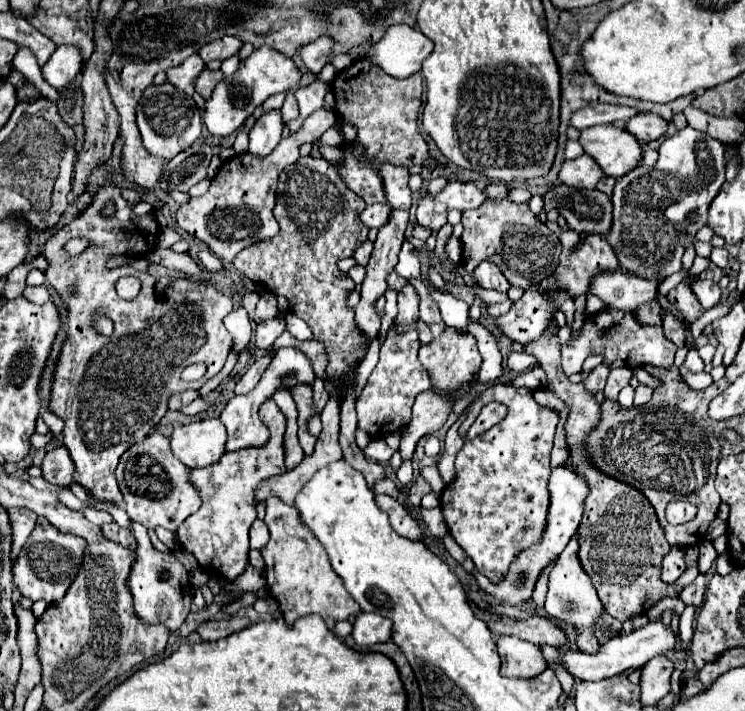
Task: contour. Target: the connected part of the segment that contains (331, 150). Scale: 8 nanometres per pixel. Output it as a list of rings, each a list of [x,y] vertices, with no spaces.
[[[320,138],[314,141],[313,144],[320,145],[319,153],[322,158],[331,162],[331,164],[335,164],[335,166],[339,166],[343,162],[343,150],[338,146],[325,146],[320,144]]]

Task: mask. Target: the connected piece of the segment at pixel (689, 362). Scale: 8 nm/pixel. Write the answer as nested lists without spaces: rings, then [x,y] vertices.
[[[689,350],[687,358],[685,358],[685,366],[687,366],[691,372],[701,372],[705,364],[703,364],[703,360],[701,360],[701,356],[699,356],[697,350]]]

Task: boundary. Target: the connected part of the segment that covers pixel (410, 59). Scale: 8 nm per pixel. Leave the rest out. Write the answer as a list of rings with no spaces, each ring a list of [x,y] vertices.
[[[395,24],[387,28],[385,36],[375,42],[363,54],[363,58],[379,66],[389,76],[407,78],[415,72],[421,72],[421,64],[431,52],[431,40],[417,26]]]

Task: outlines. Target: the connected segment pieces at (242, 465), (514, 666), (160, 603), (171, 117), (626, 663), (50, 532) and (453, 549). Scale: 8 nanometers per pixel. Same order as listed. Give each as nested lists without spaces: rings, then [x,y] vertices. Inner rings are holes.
[[[267,400],[261,408],[263,422],[267,424],[271,438],[263,448],[247,448],[247,450],[237,450],[237,452],[227,452],[219,464],[213,464],[211,468],[195,468],[189,472],[191,484],[197,488],[203,504],[201,508],[187,518],[179,530],[177,530],[177,540],[181,546],[191,552],[201,568],[227,578],[235,580],[241,576],[247,568],[247,554],[249,554],[249,526],[257,518],[255,512],[255,500],[251,492],[259,486],[261,480],[267,476],[283,474],[287,468],[283,464],[285,460],[285,450],[283,450],[283,434],[285,434],[285,424],[287,418],[283,412],[277,408],[273,400]]]
[[[497,636],[495,644],[501,656],[501,676],[531,678],[547,668],[541,648],[531,642],[517,636]]]
[[[131,524],[131,532],[137,538],[137,560],[129,574],[129,588],[135,600],[135,614],[147,624],[165,624],[171,630],[177,630],[191,610],[191,588],[189,588],[189,572],[185,566],[173,556],[163,554],[153,548],[147,536],[147,528],[141,524]]]
[[[161,84],[161,86],[147,86],[143,90],[143,96],[137,104],[137,128],[143,140],[143,148],[163,160],[175,158],[181,150],[189,148],[203,130],[201,122],[201,110],[193,102],[193,98],[185,92],[179,92],[171,84]]]
[[[649,622],[647,626],[625,634],[625,636],[613,636],[607,642],[603,642],[599,646],[599,652],[595,654],[585,654],[579,650],[567,650],[567,652],[559,652],[559,666],[563,666],[573,678],[579,680],[603,680],[603,678],[611,678],[615,674],[621,674],[625,670],[637,670],[641,668],[647,660],[651,660],[653,656],[659,654],[669,654],[673,650],[675,644],[675,634],[671,628],[667,628],[661,622]]]
[[[45,518],[37,520],[35,530],[31,532],[25,546],[21,548],[21,552],[15,560],[15,566],[13,566],[15,588],[23,596],[31,598],[33,602],[47,600],[51,604],[55,600],[61,600],[65,596],[67,588],[71,586],[75,572],[81,568],[83,548],[85,548],[85,542],[81,538],[57,532],[55,528],[51,528],[51,524]],[[35,544],[43,544],[43,546],[35,546]]]
[[[449,534],[443,538],[443,544],[445,544],[445,550],[447,550],[447,552],[449,552],[449,554],[451,554],[451,556],[453,556],[453,558],[455,558],[455,560],[469,572],[469,574],[473,574],[473,570],[475,570],[473,560],[459,548],[459,544],[457,544]]]

